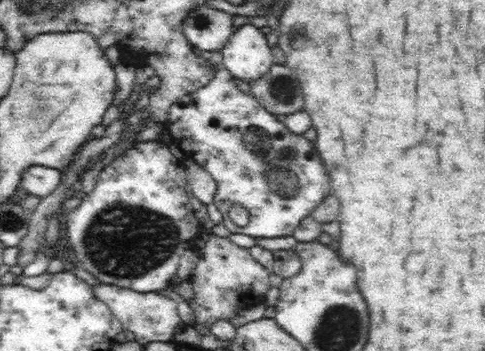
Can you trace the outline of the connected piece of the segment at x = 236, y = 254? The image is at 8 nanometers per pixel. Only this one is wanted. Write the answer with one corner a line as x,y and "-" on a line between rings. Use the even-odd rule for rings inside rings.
210,233
206,245
200,252
201,256
189,280
194,290
189,304
194,312
193,326
197,330
204,325
211,327
216,321
230,322
243,309
257,304
271,288
269,281
271,272
254,260
249,249
239,247
230,238

